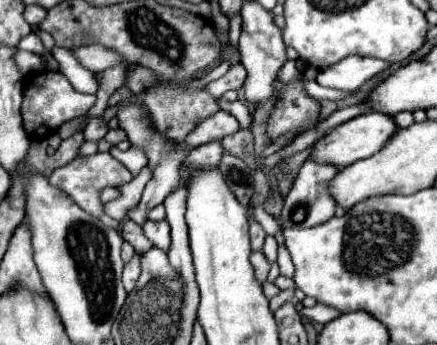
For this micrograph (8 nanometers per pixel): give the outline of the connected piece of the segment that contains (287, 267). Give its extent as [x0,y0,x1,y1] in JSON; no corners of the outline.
[277,245,293,277]

